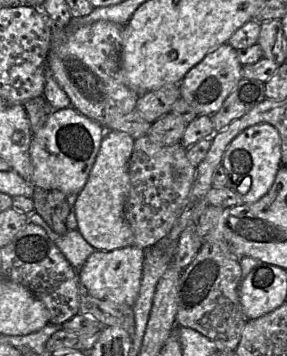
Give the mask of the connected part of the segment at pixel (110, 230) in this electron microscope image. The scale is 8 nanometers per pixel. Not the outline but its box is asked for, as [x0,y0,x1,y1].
[72,131,134,251]

